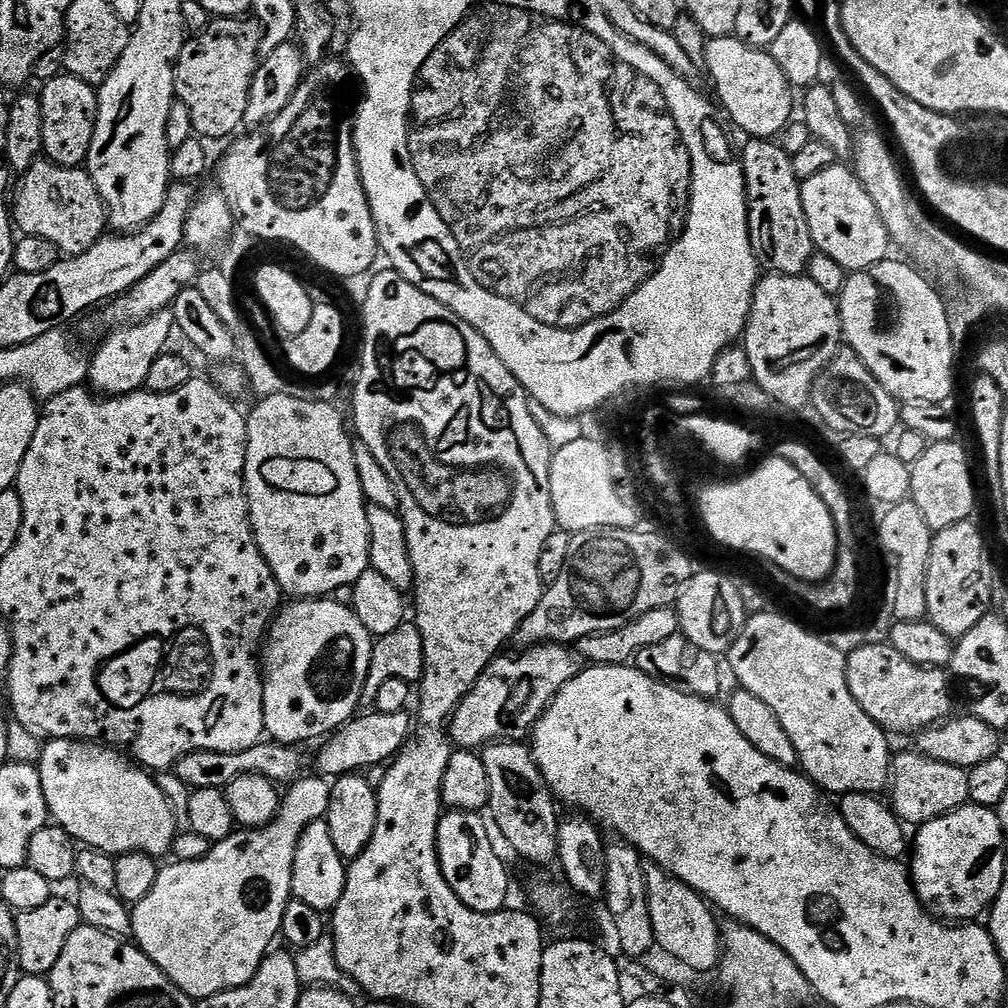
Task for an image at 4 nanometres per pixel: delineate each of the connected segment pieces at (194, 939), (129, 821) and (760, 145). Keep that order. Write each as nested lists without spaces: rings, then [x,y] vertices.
[[[305,775],[297,779],[295,783],[283,793],[280,809],[275,818],[268,824],[263,824],[260,828],[240,828],[233,830],[225,840],[215,841],[212,849],[202,858],[197,860],[173,861],[172,864],[163,865],[160,869],[159,876],[155,880],[154,889],[143,899],[143,902],[137,905],[133,917],[133,939],[137,947],[143,950],[148,958],[171,979],[172,982],[186,995],[191,996],[193,1000],[199,1002],[210,998],[214,994],[222,994],[226,990],[234,990],[246,986],[258,974],[262,966],[264,957],[269,955],[272,943],[275,942],[276,936],[281,935],[286,918],[286,910],[292,904],[294,899],[294,885],[296,883],[296,852],[299,850],[299,842],[306,826],[310,826],[315,820],[323,820],[328,815],[328,807],[332,801],[332,790],[327,779],[319,775]]]
[[[54,739],[41,747],[36,765],[51,817],[74,840],[111,856],[145,852],[160,858],[171,851],[178,835],[172,803],[130,756],[97,741]]]
[[[752,138],[747,141],[744,153],[738,156],[744,168],[744,185],[748,188],[748,233],[756,259],[761,269],[778,276],[803,276],[818,249],[810,234],[810,222],[806,222],[806,210],[802,210],[802,181],[794,174],[789,149],[779,148],[772,138]]]

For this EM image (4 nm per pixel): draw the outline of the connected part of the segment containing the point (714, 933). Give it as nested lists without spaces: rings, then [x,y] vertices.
[[[660,870],[652,871],[647,873],[646,879],[650,914],[654,922],[658,948],[669,951],[679,961],[696,971],[713,971],[719,965],[722,955],[722,932],[718,927],[718,920],[716,924],[717,913],[705,897],[695,892],[683,880],[677,880]]]

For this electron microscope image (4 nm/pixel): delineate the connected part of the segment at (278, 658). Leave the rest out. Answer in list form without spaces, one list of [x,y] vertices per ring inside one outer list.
[[[296,598],[288,603],[276,613],[262,645],[264,731],[285,746],[304,746],[307,740],[319,741],[335,733],[357,715],[356,707],[361,707],[364,699],[374,637],[358,622],[351,607],[335,598]]]

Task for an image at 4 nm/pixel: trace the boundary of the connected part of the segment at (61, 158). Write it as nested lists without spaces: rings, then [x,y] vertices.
[[[62,74],[53,80],[43,81],[44,92],[39,93],[42,102],[42,142],[44,143],[44,156],[54,164],[63,168],[79,168],[88,159],[90,142],[94,138],[96,125],[96,106],[98,92],[85,80],[77,76]]]

